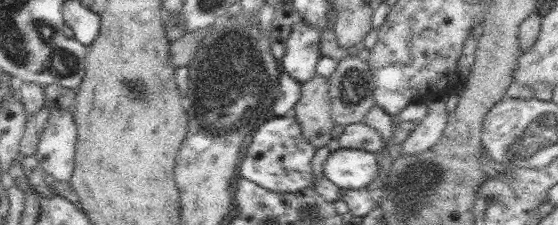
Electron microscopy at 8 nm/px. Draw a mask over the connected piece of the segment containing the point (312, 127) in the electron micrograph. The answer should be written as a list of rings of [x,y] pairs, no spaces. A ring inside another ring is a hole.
[[[316,73],[310,80],[302,82],[301,95],[293,114],[301,126],[301,134],[314,148],[326,146],[335,125],[331,117],[329,78]]]

